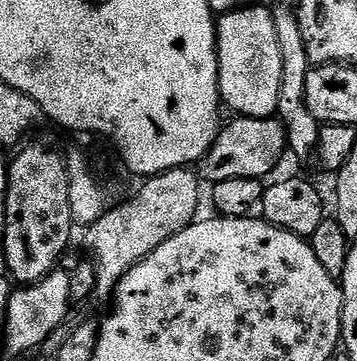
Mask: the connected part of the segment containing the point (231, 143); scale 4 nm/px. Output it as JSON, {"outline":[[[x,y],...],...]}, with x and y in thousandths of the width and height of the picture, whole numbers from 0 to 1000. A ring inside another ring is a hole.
{"outline":[[[669,321],[650,343],[627,341],[613,380],[552,457],[552,476],[583,512],[633,504],[641,493],[709,493],[737,499],[793,443],[807,418],[804,374],[779,330]]]}

